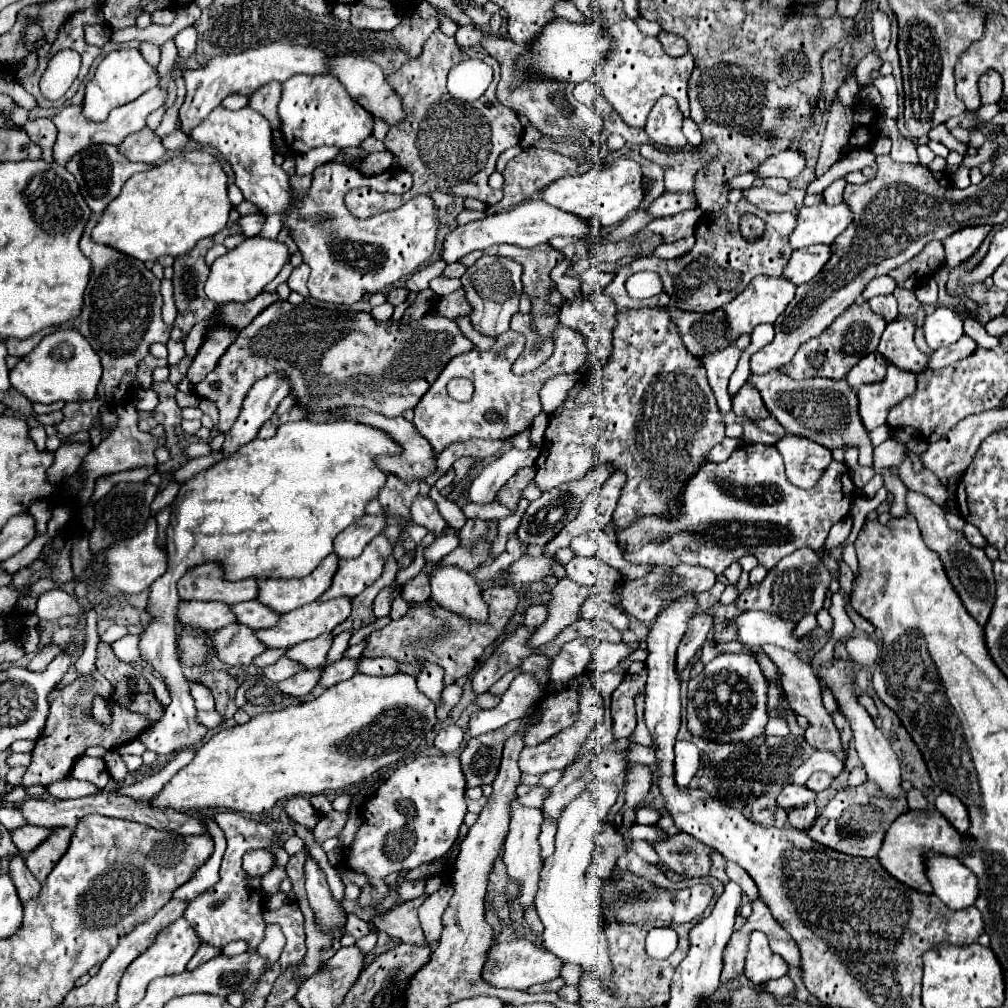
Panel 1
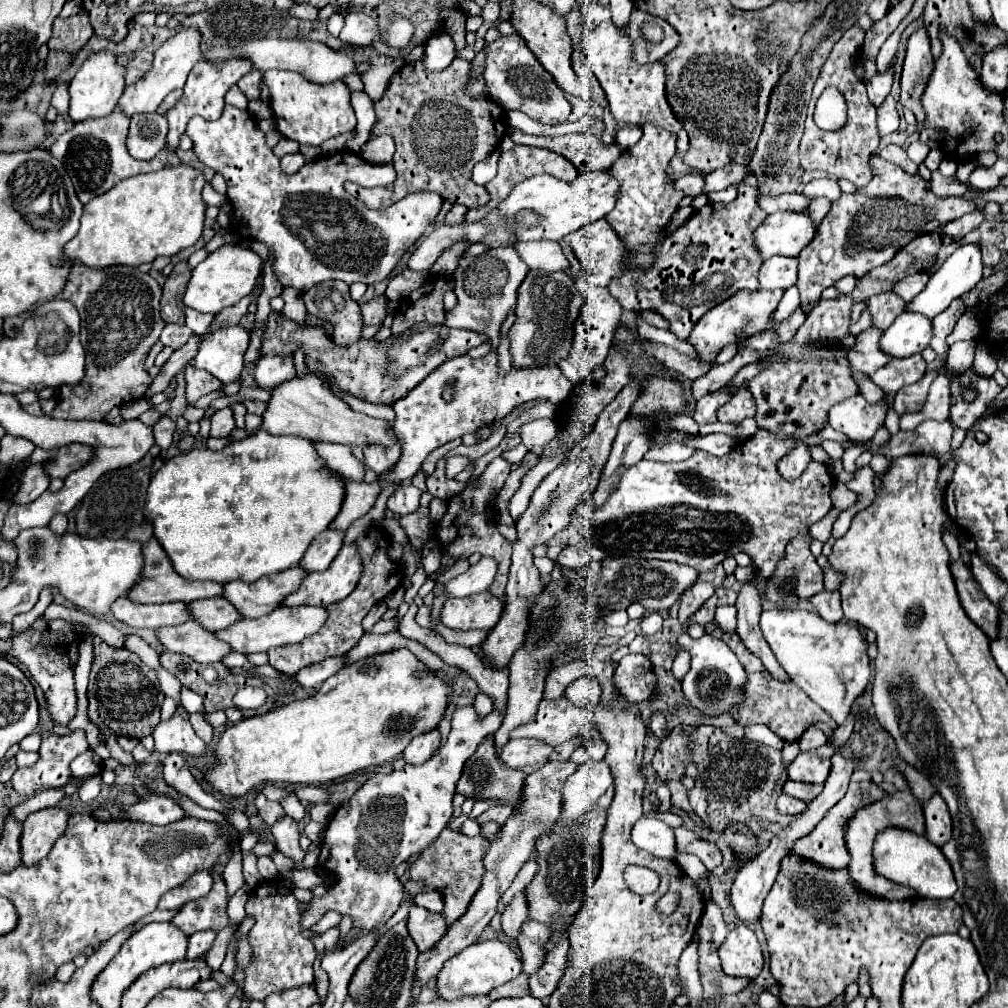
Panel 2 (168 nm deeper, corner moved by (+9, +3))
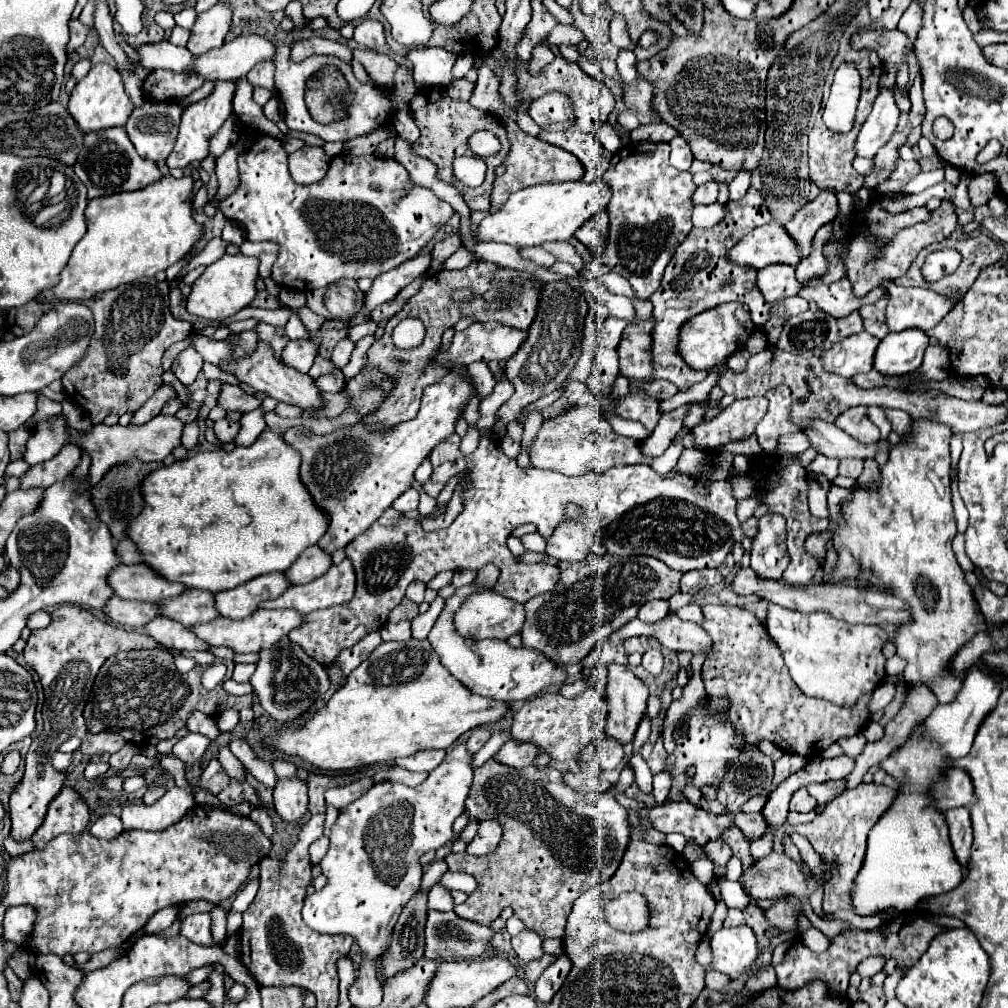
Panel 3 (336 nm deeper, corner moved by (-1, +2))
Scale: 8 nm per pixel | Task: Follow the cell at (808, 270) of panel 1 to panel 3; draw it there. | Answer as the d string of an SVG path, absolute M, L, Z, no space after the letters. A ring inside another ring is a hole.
M772 264L764 270L758 270L756 286L764 294L764 300L768 304L780 302L788 296L796 296L800 290L800 284L794 276L794 268L784 264Z

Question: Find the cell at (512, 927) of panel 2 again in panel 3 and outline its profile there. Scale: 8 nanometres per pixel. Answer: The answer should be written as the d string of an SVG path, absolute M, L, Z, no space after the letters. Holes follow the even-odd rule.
M524 930L522 934L514 936L512 938L512 948L514 948L516 956L522 962L532 962L532 960L538 960L538 958L544 956L542 938L536 932L532 932L532 930Z

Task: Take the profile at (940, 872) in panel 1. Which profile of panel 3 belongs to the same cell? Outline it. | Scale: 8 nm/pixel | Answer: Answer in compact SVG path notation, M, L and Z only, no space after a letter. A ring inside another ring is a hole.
M970 666L962 688L950 704L938 704L880 768L898 782L896 798L868 834L866 856L852 886L852 908L858 916L874 916L886 908L912 910L922 898L954 890L962 878L962 866L954 856L944 812L934 806L930 786L944 778L950 762L970 752L982 720L994 710L1000 694L998 680L980 666Z

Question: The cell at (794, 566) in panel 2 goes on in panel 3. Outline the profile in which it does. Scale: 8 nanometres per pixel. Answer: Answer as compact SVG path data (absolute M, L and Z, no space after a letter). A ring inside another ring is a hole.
M816 532L812 536L808 536L806 540L806 550L814 556L814 558L824 558L826 556L826 542L830 540L830 532Z

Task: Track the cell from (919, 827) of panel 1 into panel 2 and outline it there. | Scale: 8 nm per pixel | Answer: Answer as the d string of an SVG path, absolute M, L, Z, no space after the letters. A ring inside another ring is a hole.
M898 791L894 795L888 795L882 801L876 801L864 809L860 809L846 827L846 845L848 851L852 855L852 861L848 865L850 877L852 881L860 887L866 889L868 893L874 893L878 897L884 899L910 899L914 897L914 889L904 887L904 885L894 885L894 881L886 881L886 877L874 873L874 841L878 837L878 833L882 833L882 829L890 829L890 827L898 827L898 829L906 829L918 835L926 835L926 825L924 825L924 813L922 813L922 805L920 801L914 801L914 795L910 791Z

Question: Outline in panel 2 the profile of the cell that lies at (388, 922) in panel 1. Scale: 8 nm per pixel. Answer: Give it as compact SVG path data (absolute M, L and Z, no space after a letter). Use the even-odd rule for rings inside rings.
M418 905L410 907L408 933L420 951L434 947L434 943L438 943L440 937L446 933L446 927L448 925L442 913L430 913L428 909L422 909Z

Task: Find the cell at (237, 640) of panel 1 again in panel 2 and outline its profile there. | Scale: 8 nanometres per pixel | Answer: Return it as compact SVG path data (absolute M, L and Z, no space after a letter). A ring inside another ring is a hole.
M186 621L176 627L162 627L158 629L158 637L168 651L184 653L204 665L218 663L228 653L232 653L226 641L218 641L218 637L214 637L214 631L200 629L196 621Z

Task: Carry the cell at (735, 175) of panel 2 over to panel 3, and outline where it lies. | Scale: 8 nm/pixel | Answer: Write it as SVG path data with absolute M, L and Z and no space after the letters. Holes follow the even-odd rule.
M712 180L712 182L706 182L696 188L696 192L692 194L692 204L694 206L712 204L712 202L716 202L716 196L718 196L718 184Z

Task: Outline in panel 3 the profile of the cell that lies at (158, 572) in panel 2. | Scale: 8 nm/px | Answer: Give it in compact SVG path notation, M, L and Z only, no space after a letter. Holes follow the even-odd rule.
M146 564L134 566L116 566L112 574L108 574L108 586L112 586L114 594L124 600L140 600L140 602L158 602L170 596L178 596L186 588L176 582L166 582Z

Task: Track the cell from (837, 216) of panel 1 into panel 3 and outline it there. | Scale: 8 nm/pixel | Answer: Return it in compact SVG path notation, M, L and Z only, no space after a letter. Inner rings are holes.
M770 222L738 240L728 250L728 260L736 262L736 266L752 266L762 270L770 264L796 266L800 256L796 242L788 236L788 232L782 226L776 226L776 222Z

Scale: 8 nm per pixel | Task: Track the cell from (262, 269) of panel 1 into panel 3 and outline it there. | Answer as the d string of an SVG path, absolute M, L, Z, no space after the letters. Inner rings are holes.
M224 254L220 260L210 264L202 272L202 276L192 284L192 292L188 294L186 310L198 318L226 320L254 300L256 278L258 278L258 260L256 258L248 258L244 254L238 254L238 256Z

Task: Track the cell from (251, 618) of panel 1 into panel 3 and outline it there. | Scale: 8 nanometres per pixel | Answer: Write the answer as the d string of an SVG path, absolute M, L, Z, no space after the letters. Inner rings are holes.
M190 588L184 594L178 594L176 598L168 598L168 602L158 602L158 606L164 616L184 626L208 622L218 616L212 594L206 590L196 590L196 588Z

